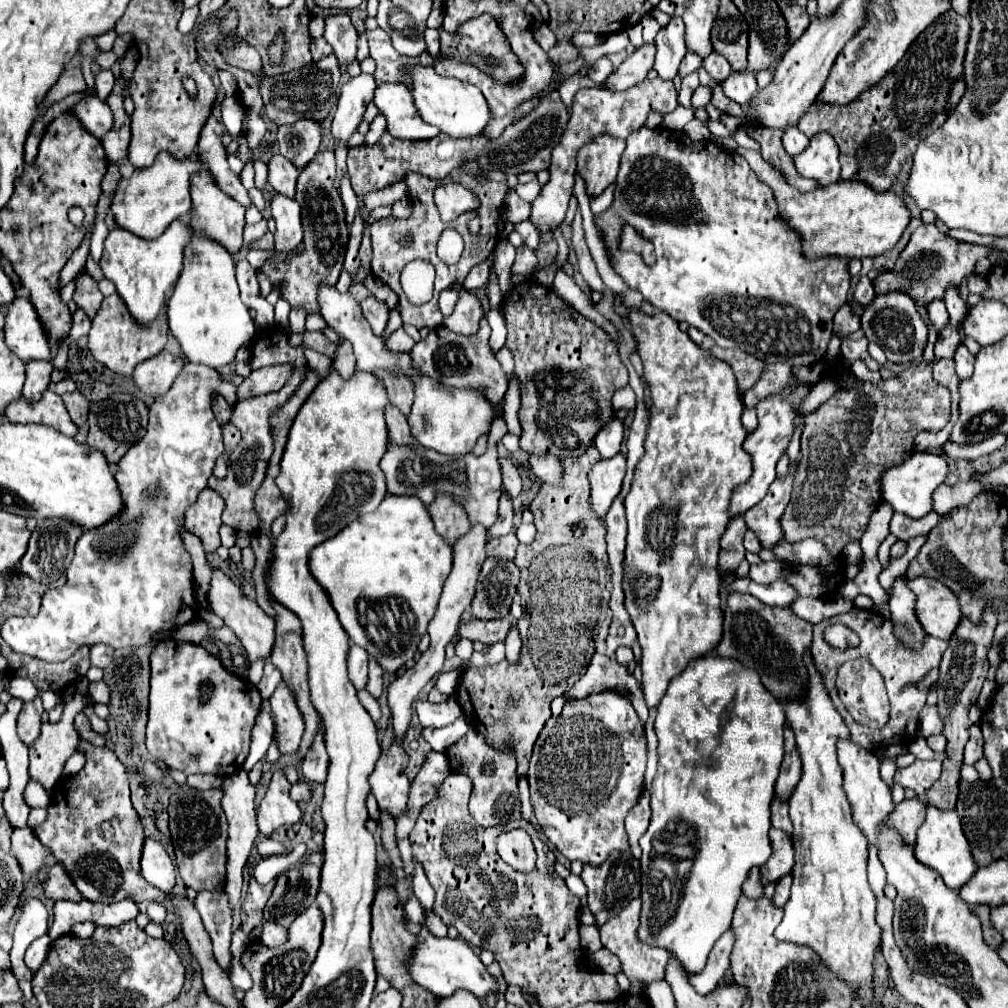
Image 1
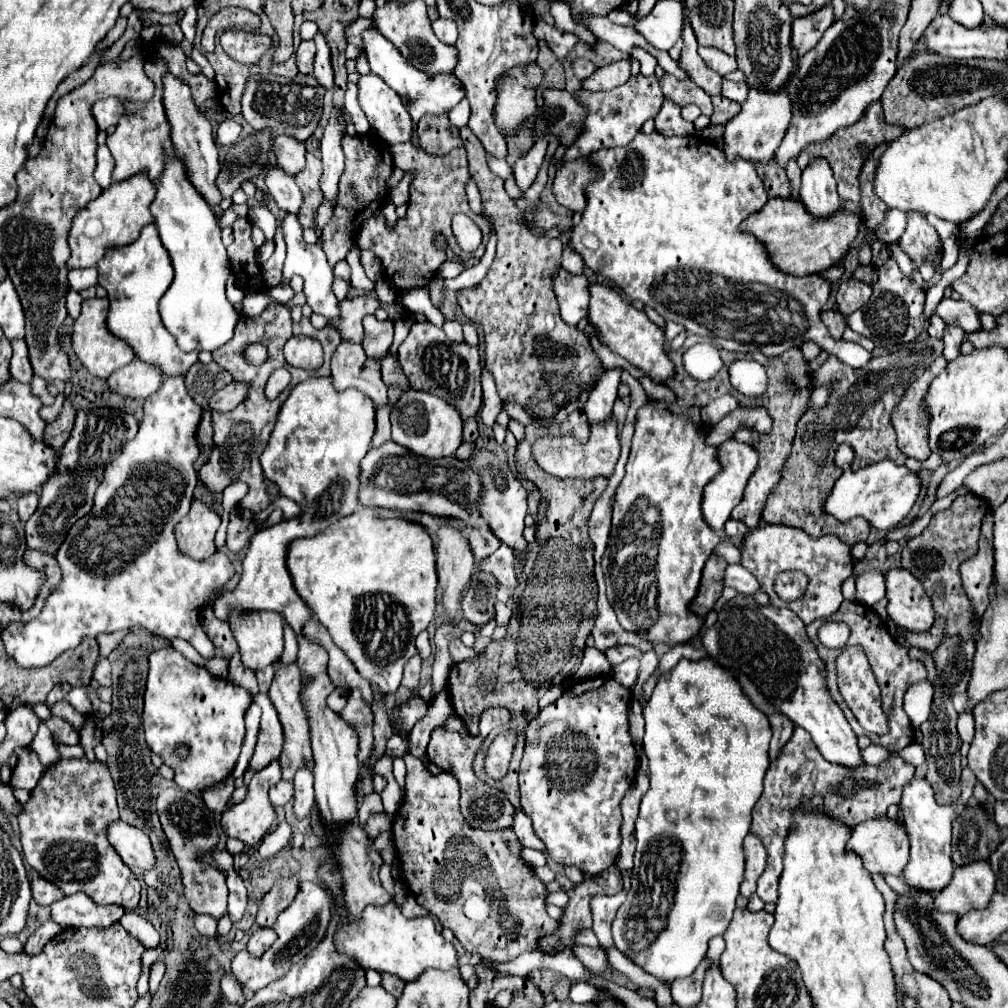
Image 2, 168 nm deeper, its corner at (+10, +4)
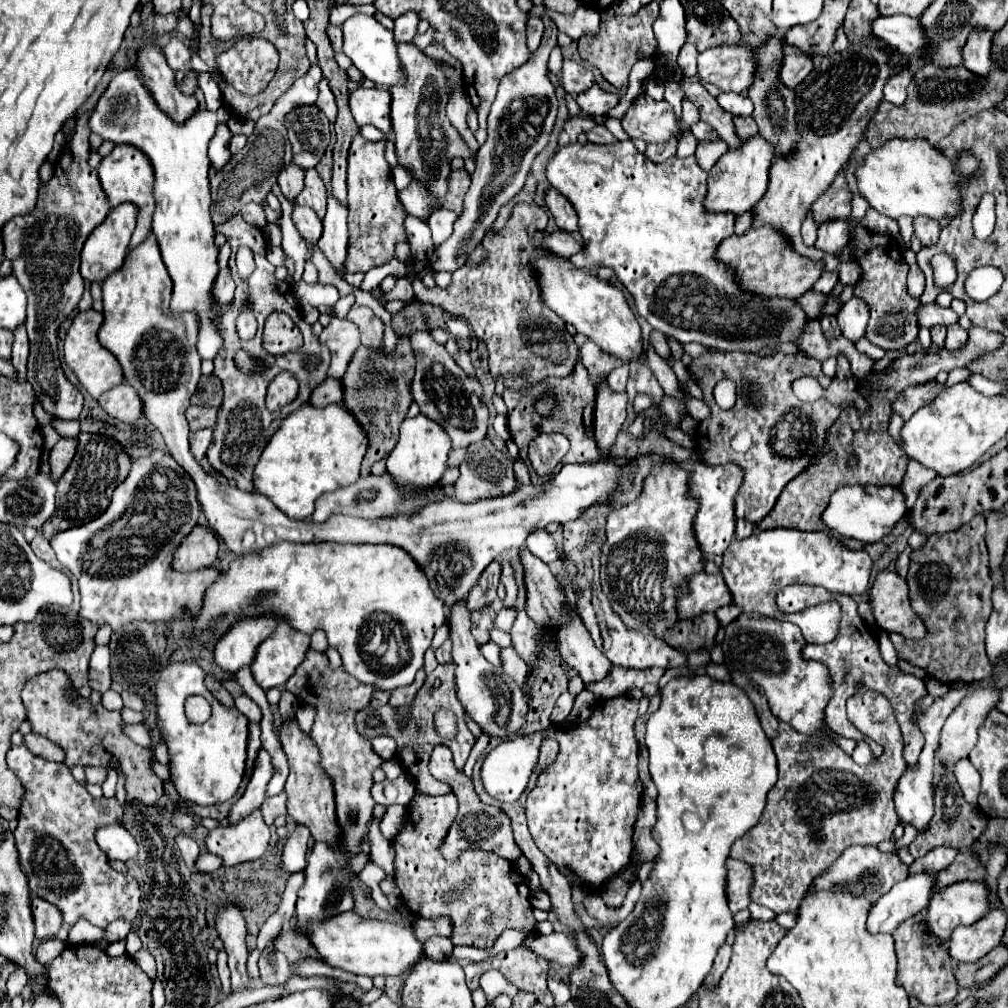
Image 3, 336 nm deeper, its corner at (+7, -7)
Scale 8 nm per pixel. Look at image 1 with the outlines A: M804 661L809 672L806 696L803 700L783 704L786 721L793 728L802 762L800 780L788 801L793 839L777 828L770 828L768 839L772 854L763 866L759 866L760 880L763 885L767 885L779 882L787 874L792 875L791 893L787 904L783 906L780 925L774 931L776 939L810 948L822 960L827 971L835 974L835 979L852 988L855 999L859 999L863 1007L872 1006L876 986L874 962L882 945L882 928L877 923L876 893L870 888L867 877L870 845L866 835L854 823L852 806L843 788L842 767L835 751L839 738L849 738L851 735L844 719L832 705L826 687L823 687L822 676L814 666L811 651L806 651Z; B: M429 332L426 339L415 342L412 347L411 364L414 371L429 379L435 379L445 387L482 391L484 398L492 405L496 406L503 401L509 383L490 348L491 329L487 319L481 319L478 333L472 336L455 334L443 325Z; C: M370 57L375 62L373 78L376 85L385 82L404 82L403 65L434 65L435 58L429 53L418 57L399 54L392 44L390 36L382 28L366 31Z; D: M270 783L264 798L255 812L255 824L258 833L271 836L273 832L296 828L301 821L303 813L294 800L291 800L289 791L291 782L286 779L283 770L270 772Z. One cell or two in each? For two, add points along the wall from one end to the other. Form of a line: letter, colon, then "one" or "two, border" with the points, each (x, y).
A: two, border (793, 839), (794, 862), (791, 867), (791, 873)
B: one
C: one
D: one

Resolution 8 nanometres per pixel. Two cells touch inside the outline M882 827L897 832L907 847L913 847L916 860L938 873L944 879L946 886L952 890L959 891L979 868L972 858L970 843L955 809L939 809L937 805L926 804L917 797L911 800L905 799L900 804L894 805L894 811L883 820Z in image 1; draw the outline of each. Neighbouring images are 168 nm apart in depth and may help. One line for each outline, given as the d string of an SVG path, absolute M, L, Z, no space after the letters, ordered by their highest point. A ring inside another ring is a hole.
M917 797L905 799L900 804L894 805L894 811L883 820L883 828L891 829L902 837L907 847L915 847L917 833L926 815L926 802L921 802Z
M926 804L926 815L922 826L918 829L917 842L913 853L920 864L925 864L944 879L946 886L959 891L974 876L979 867L974 862L970 851L970 843L961 826L961 818L955 809L939 809L937 805Z

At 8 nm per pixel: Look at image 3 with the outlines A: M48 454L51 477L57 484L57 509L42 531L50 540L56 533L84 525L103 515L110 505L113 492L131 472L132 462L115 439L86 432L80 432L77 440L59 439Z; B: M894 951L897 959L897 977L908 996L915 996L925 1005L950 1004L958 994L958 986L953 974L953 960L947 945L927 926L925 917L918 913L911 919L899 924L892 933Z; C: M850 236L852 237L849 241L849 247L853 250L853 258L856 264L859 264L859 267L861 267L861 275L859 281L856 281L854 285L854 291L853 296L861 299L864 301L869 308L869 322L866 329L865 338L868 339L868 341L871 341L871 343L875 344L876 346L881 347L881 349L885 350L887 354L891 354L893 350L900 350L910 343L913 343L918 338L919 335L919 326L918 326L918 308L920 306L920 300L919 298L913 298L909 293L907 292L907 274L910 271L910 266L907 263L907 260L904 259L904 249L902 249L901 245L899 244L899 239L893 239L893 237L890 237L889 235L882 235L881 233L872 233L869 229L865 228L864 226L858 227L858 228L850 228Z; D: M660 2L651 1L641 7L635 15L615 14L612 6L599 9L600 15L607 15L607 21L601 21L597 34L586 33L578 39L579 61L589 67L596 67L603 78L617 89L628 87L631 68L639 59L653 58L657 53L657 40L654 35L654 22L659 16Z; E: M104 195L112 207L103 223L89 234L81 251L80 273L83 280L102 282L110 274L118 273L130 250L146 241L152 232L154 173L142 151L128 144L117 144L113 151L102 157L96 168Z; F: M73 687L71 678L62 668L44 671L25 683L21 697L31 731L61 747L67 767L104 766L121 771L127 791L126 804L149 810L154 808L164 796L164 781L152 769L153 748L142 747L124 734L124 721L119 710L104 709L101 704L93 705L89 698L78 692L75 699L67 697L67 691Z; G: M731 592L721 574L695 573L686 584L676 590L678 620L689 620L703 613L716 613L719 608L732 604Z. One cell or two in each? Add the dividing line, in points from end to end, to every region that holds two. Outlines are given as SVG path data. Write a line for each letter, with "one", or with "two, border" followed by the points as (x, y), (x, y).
A: two, border (77, 439), (75, 452), (58, 481)
B: one
C: one
D: one
E: two, border (112, 208), (122, 202), (130, 202), (137, 210), (135, 226), (127, 248), (129, 250)
F: one
G: one

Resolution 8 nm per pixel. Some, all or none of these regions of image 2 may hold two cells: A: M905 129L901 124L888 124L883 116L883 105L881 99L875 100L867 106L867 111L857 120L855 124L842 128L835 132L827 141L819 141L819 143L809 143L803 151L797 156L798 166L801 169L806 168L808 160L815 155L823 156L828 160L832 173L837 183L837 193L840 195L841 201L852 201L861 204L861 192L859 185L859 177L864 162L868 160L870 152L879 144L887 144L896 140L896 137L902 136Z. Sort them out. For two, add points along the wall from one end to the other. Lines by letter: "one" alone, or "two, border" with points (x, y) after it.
A: one

